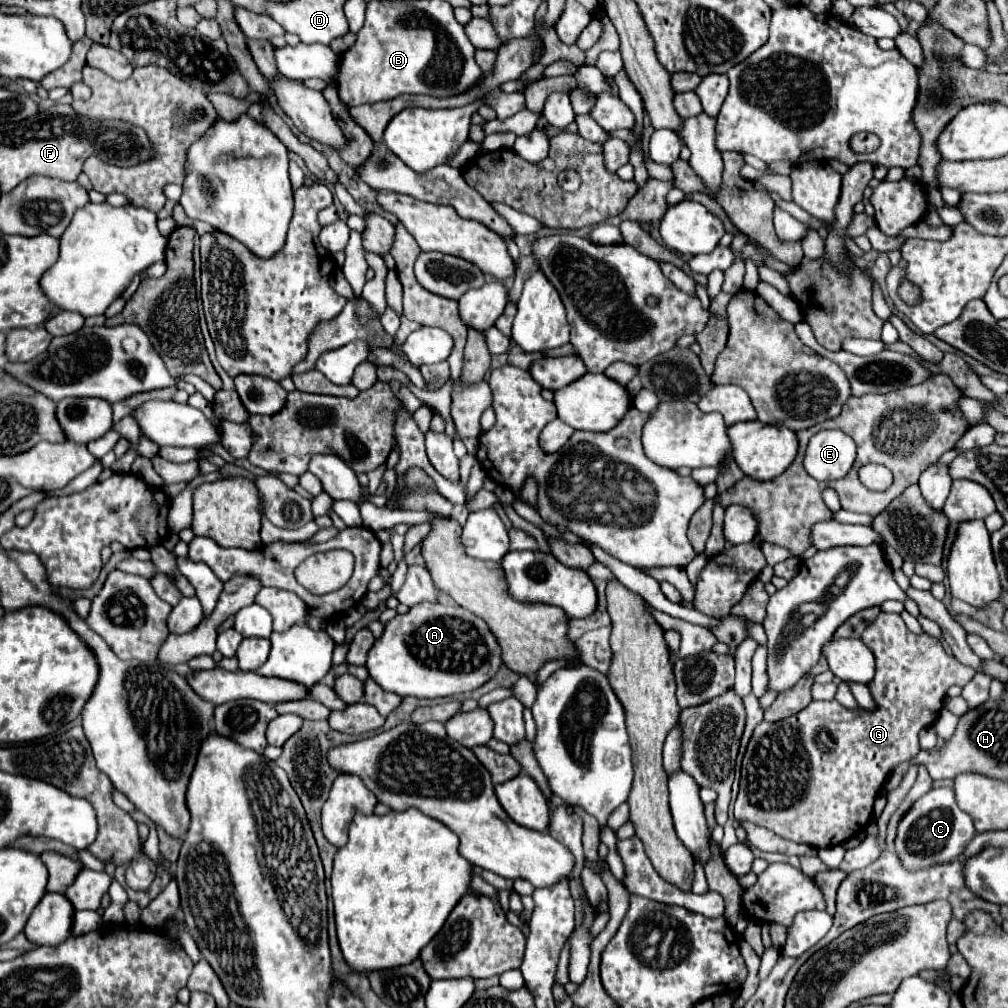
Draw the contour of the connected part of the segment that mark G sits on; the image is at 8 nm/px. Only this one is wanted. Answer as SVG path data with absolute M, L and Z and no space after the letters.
M880 612L878 618L864 630L862 642L876 656L876 676L868 688L872 698L878 700L878 710L852 712L836 700L814 700L798 714L780 722L762 720L754 728L742 760L740 792L734 802L736 820L756 822L792 842L808 840L806 844L814 848L838 846L850 840L854 834L862 834L872 820L874 800L882 792L892 770L900 762L906 762L920 752L918 734L922 728L936 722L948 688L954 684L966 686L976 674L968 666L956 662L956 658L948 656L940 640L934 640L928 634L912 634L900 614Z

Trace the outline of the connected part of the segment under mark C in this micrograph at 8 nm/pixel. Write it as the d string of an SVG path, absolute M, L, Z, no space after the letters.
M932 788L928 794L924 794L920 800L914 802L914 806L908 810L908 814L900 820L898 836L896 836L896 852L900 854L900 860L906 868L918 870L928 868L940 862L952 862L962 852L964 846L974 838L974 822L968 814L964 814L954 798L952 788Z

